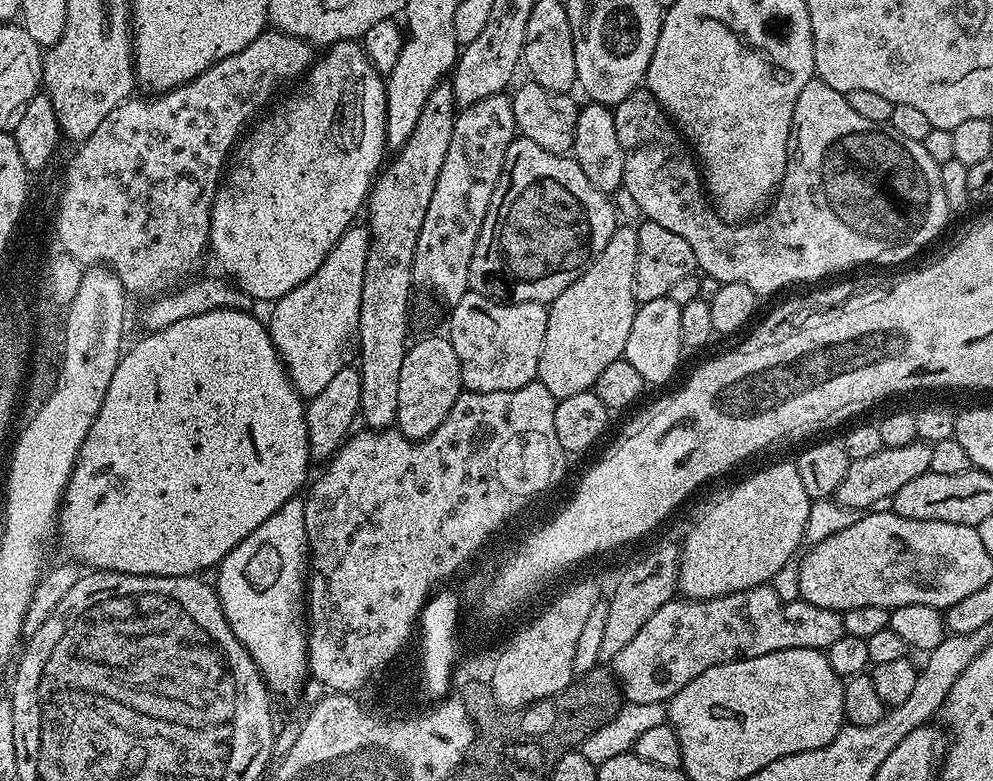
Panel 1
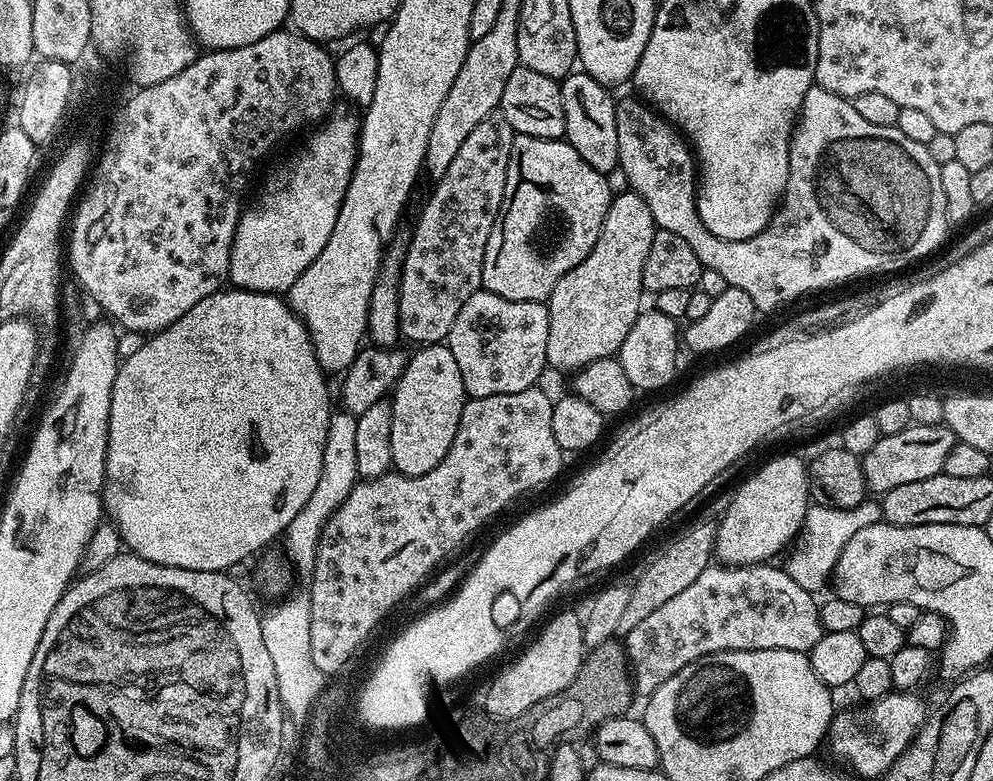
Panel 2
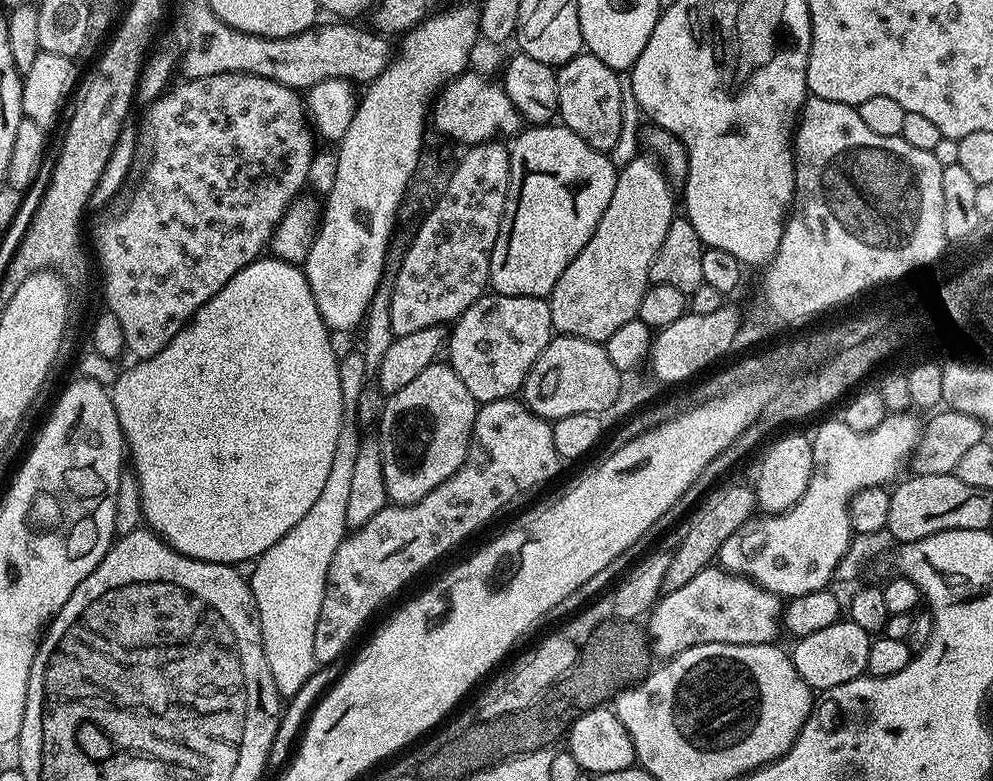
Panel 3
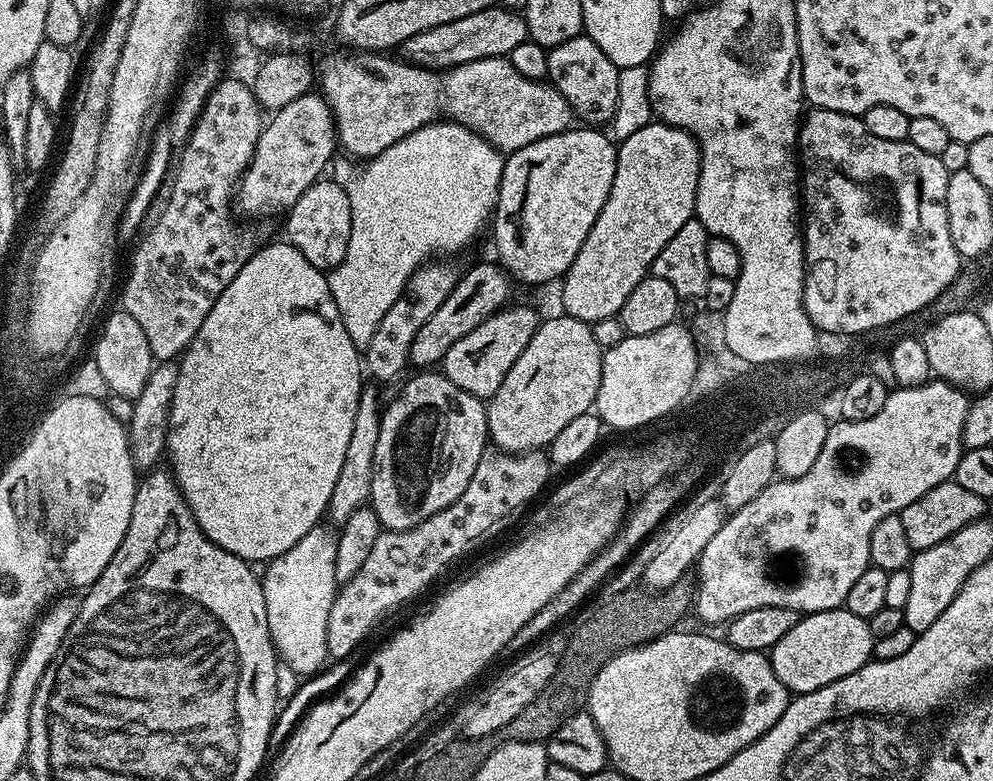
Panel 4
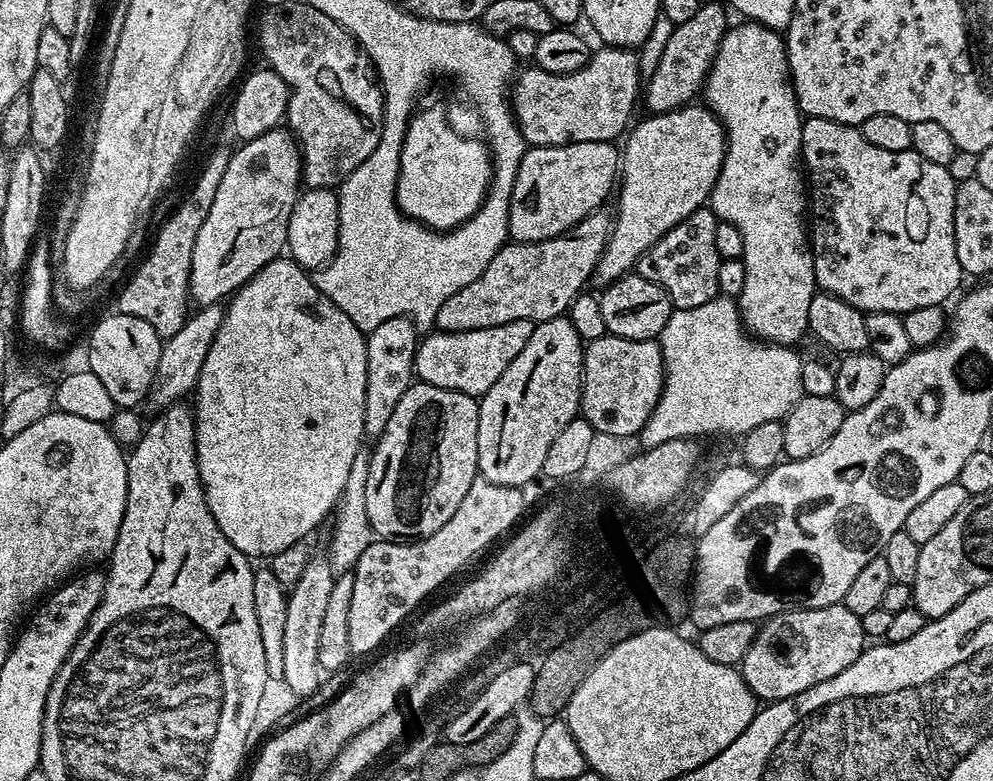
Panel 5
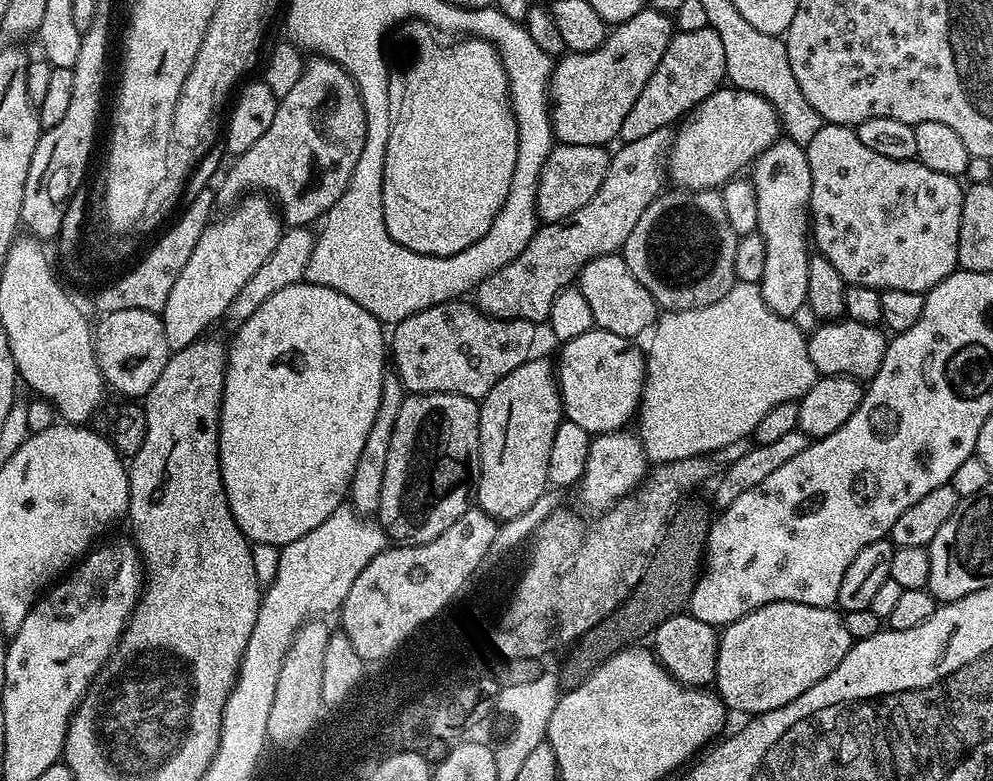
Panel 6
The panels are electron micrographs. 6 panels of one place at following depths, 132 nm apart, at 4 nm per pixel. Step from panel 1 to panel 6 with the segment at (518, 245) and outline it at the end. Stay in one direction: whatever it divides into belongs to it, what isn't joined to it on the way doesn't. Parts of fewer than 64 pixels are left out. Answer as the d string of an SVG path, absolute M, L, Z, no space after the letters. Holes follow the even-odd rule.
M557 143L550 158L546 158L546 166L542 166L542 174L538 178L537 217L544 222L565 220L567 216L574 214L574 210L586 206L586 202L590 202L590 198L598 194L598 186L602 186L606 178L609 159L609 149L604 146Z

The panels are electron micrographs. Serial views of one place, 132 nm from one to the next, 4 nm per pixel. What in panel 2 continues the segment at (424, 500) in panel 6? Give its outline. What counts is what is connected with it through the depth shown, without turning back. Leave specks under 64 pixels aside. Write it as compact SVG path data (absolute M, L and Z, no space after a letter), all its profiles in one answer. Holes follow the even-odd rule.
M447 343L425 344L415 349L416 353L408 356L408 365L400 375L400 381L390 393L394 410L394 427L390 430L390 454L392 468L404 476L421 476L430 474L442 458L450 450L454 442L454 434L458 434L458 422L462 418L466 393L462 386L462 370L458 370L458 362L454 362L454 354L450 354Z

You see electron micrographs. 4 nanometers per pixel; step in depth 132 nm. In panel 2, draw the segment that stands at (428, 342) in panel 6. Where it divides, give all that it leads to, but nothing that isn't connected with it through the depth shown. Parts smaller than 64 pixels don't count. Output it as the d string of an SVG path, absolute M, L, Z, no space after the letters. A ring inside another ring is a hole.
M483 290L476 292L470 298L466 298L466 306L458 310L458 318L454 318L454 326L450 326L450 334L446 341L450 354L454 354L454 362L458 362L458 370L462 370L462 386L465 393L471 399L490 398L494 394L518 394L518 390L526 390L537 383L536 380L548 368L548 359L546 358L546 338L550 334L550 318L548 317L547 303L538 300L507 300L493 292Z

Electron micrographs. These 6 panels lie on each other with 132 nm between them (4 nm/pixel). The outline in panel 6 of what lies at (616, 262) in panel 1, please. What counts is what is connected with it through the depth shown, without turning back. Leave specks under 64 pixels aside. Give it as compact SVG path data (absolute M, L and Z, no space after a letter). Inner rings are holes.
M721 86L710 98L696 105L683 120L679 121L672 138L672 148L668 151L666 172L677 189L697 192L703 188L719 189L729 180L739 177L740 172L749 167L757 157L776 140L781 139L782 127L779 113L774 106L753 92L741 88Z

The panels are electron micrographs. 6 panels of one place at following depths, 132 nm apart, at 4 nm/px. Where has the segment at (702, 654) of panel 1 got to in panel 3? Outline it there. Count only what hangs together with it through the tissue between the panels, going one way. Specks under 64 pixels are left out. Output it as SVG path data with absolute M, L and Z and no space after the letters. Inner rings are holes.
M709 566L694 574L694 578L686 582L686 586L678 586L678 590L673 592L664 592L656 601L656 605L646 617L648 642L653 657L661 661L671 660L673 656L682 654L682 650L690 646L702 646L710 642L770 644L781 639L779 636L782 636L782 632L778 627L778 617L781 612L781 597L775 596L770 590L760 588L751 580L731 575L719 566Z

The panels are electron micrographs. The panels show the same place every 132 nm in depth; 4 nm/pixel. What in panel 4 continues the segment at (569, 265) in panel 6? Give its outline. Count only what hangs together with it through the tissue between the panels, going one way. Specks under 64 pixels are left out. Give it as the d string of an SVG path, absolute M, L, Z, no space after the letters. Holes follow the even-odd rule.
M491 263L476 264L468 273L465 271L460 281L454 286L450 298L446 298L446 302L442 302L442 306L438 306L438 310L434 310L430 318L426 318L422 330L414 334L414 342L410 350L410 364L413 369L428 370L439 365L444 359L446 350L450 350L454 342L466 338L470 330L482 326L486 318L490 318L509 303L508 295L512 292L511 282L513 281L499 263Z

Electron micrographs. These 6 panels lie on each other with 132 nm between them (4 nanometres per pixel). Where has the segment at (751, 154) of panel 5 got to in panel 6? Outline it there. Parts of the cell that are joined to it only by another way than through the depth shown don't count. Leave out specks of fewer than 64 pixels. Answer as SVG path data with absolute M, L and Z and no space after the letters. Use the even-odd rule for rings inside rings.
M778 139L751 165L750 179L752 190L756 193L756 209L758 210L756 231L766 242L766 262L759 283L760 293L766 306L770 306L770 310L774 310L780 316L792 318L797 315L795 312L799 308L803 309L808 302L808 291L806 290L810 255L810 209L808 203L812 197L812 183L810 182L810 162L807 151L793 140Z

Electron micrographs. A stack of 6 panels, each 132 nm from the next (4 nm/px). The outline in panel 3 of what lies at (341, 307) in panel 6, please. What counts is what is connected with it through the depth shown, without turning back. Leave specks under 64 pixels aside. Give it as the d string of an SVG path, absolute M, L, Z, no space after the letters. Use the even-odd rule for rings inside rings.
M261 258L246 265L210 302L206 302L154 358L136 360L133 368L117 375L110 385L114 402L114 414L124 435L131 471L138 478L138 490L142 498L143 523L161 536L174 550L202 562L237 566L242 559L257 559L270 549L292 527L302 521L306 512L318 500L333 465L338 434L343 422L343 400L339 377L338 351L332 345L333 333L318 312L318 302L310 292L303 267L289 264L287 260Z

